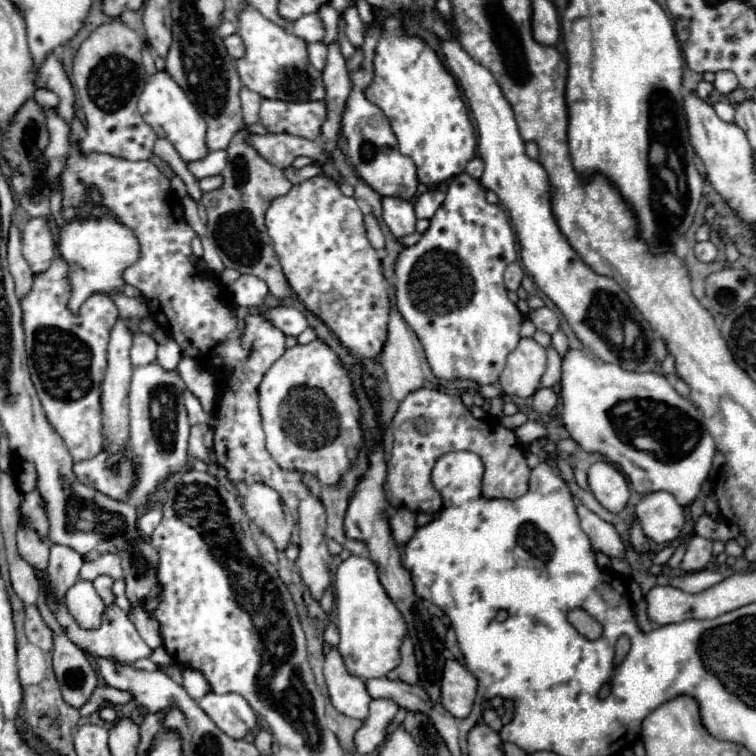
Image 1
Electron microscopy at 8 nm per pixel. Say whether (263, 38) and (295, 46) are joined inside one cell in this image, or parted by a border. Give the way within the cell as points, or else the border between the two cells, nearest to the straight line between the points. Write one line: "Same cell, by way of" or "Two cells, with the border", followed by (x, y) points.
Same cell, by way of (278, 34)

